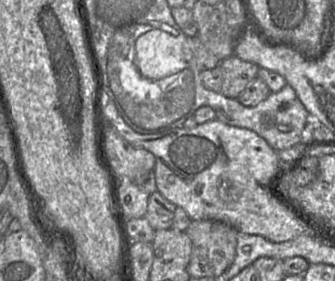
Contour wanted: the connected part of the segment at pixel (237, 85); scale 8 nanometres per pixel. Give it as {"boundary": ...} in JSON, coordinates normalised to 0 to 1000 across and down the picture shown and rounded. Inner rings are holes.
{"boundary":[[[699,196],[660,214],[654,235],[666,246],[666,299],[654,331],[678,349],[704,352],[743,292],[770,274],[773,238],[764,228]]]}

